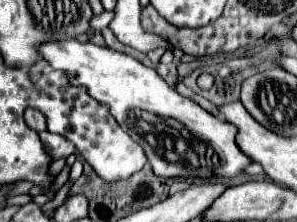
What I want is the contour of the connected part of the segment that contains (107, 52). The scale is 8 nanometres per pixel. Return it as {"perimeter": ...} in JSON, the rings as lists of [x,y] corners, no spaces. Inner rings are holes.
{"perimeter":[[[66,39],[66,41],[46,41],[38,47],[38,53],[44,61],[48,61],[48,65],[56,71],[64,71],[70,85],[76,87],[84,87],[86,93],[96,99],[98,103],[108,105],[110,115],[118,121],[118,125],[140,145],[146,147],[146,141],[136,135],[128,125],[126,125],[126,117],[130,111],[134,109],[144,109],[162,117],[172,117],[176,121],[180,121],[194,137],[204,139],[212,145],[212,149],[218,155],[220,167],[218,173],[220,177],[234,177],[238,173],[244,171],[244,167],[250,163],[250,159],[238,149],[236,145],[236,127],[232,127],[230,123],[210,115],[208,111],[204,111],[198,103],[194,103],[192,99],[182,97],[174,87],[170,87],[164,79],[160,79],[160,75],[142,65],[140,61],[136,61],[132,55],[126,53],[118,53],[110,47],[98,47],[94,43],[80,43],[78,39]]]}

